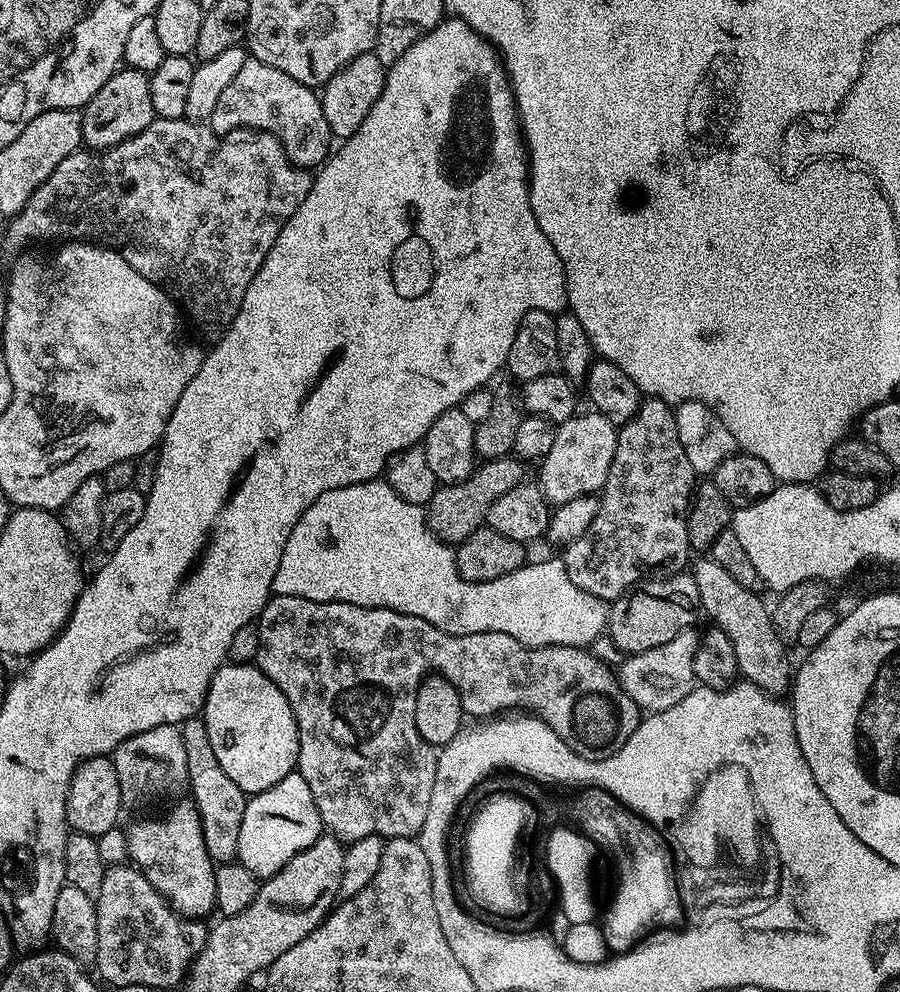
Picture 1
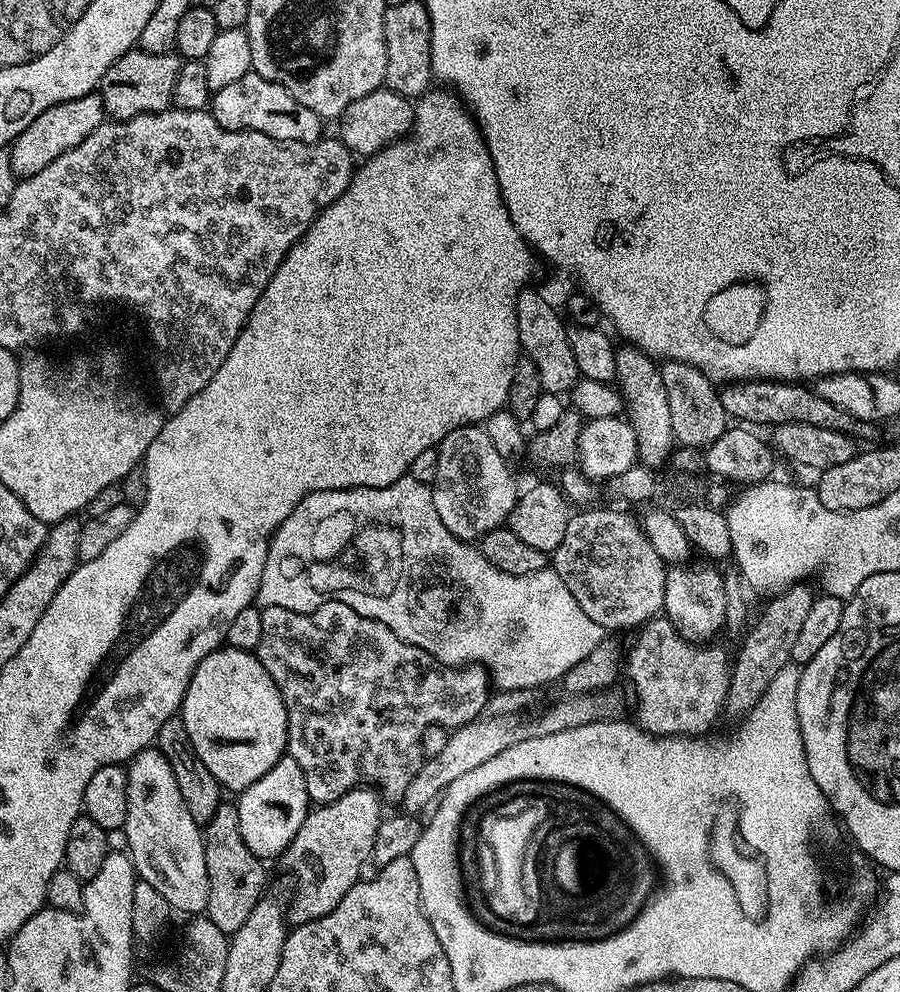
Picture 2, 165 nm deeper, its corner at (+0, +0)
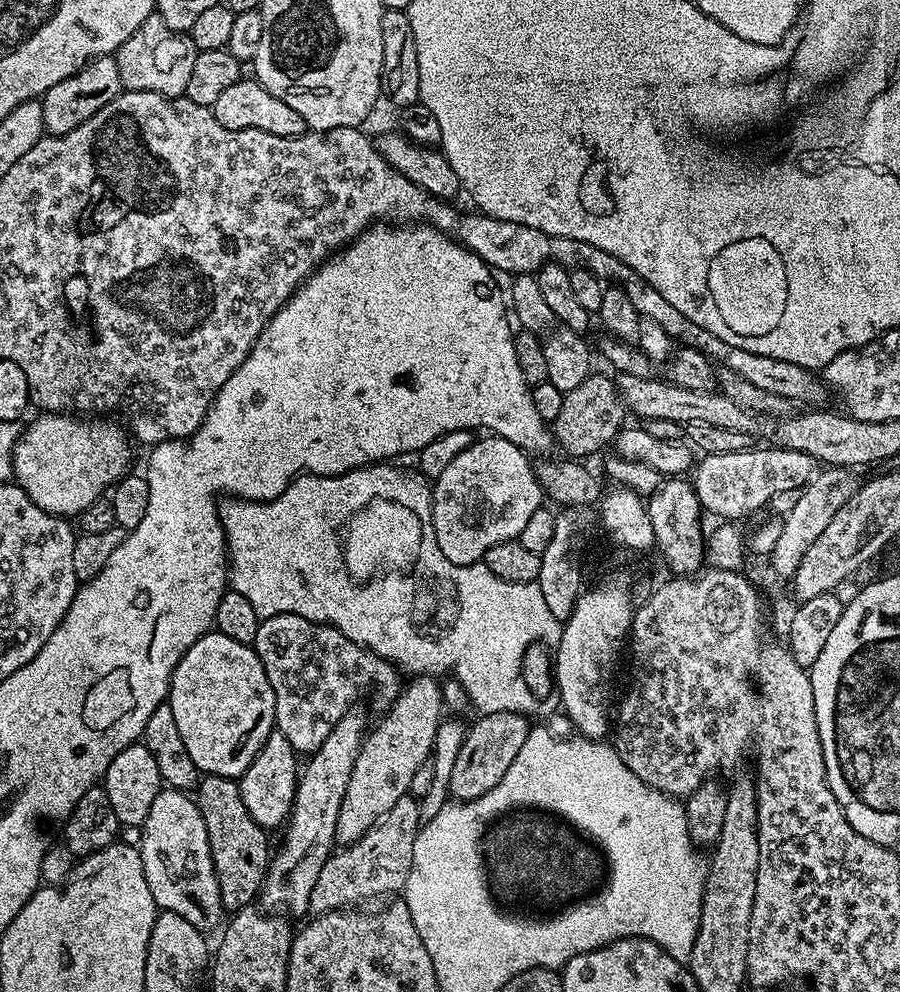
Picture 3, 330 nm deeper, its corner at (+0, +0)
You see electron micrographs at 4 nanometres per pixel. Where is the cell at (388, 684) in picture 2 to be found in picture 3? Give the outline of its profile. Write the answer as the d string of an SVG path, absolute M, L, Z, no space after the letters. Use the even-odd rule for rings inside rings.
M274 614L261 620L254 647L274 686L275 731L286 734L298 754L316 752L333 725L353 711L352 703L359 696L372 691L378 703L388 706L402 689L401 673L391 661L355 644L332 624L319 624L298 614Z

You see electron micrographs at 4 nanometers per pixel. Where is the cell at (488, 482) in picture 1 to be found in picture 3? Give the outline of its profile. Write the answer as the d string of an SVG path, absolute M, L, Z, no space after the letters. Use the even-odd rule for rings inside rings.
M593 374L582 382L575 390L564 394L562 410L554 422L554 440L560 444L561 453L572 458L585 458L595 452L603 453L604 447L615 441L621 428L625 427L626 409L623 400L620 399L620 391L616 389L615 379L611 375L599 376ZM609 376L609 377L608 377Z

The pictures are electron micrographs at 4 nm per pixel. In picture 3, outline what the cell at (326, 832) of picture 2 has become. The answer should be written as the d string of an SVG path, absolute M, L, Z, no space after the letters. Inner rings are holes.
M416 674L412 680L403 685L399 696L387 707L384 717L376 724L376 729L369 731L364 737L364 745L360 747L358 758L354 762L354 770L350 770L350 783L346 785L346 798L342 798L342 810L338 810L338 826L336 827L336 844L347 846L358 838L386 814L386 810L394 807L398 798L409 795L414 772L418 766L427 761L432 755L434 734L438 734L438 726L444 712L444 692L440 689L441 681L427 674Z

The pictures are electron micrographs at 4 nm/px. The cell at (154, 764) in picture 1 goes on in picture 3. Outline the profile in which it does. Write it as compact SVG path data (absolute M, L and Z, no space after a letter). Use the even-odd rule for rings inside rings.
M161 787L158 798L154 798L150 805L150 814L146 814L140 825L138 847L146 874L146 886L150 886L157 909L182 914L190 926L205 934L211 933L211 928L221 927L226 913L218 894L210 838L195 799L187 791Z

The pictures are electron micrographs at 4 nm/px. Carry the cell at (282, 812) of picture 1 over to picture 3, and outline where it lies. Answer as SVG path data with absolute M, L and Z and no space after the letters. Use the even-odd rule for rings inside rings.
M273 730L266 738L262 750L250 762L250 766L239 777L242 802L246 802L246 810L250 810L250 818L258 822L266 830L273 830L285 823L292 814L292 803L296 793L298 779L298 753L290 746L286 734Z

